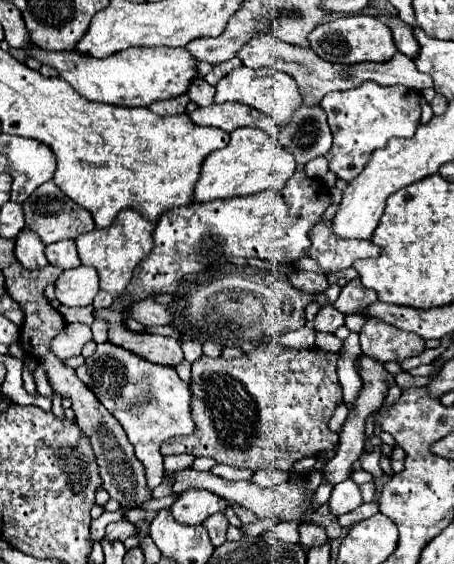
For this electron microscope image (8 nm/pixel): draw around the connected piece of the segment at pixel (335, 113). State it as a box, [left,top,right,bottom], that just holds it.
[322,82,420,182]

